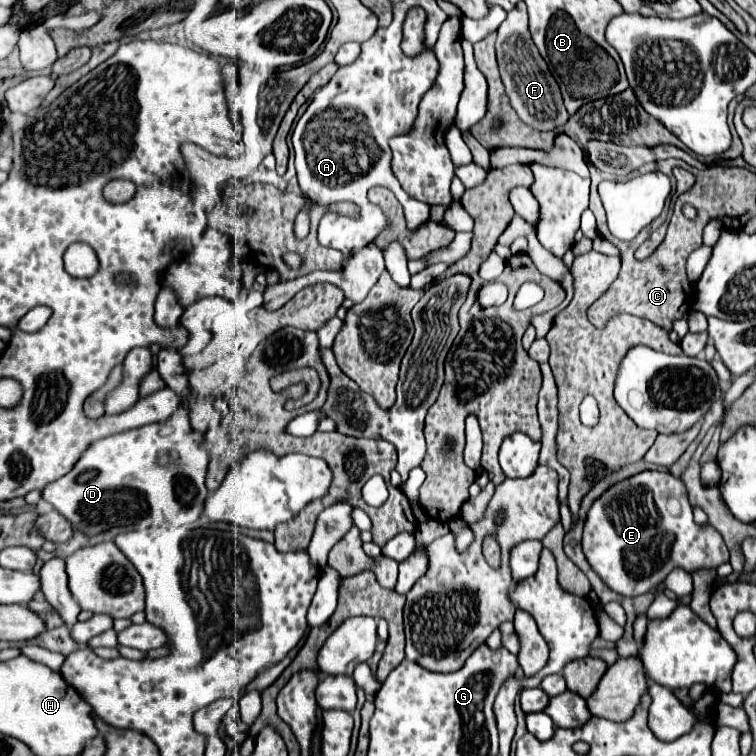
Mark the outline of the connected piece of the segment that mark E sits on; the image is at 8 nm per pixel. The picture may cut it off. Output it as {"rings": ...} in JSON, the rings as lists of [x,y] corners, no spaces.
{"rings":[[[659,470],[615,484],[591,506],[583,530],[583,552],[601,580],[621,596],[641,596],[657,588],[675,568],[695,572],[729,562],[721,534],[711,524],[703,528],[695,524],[683,482]]]}

